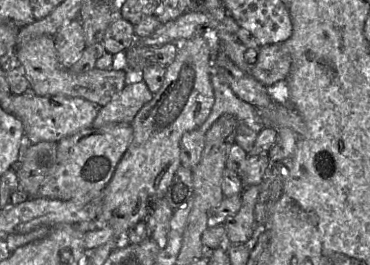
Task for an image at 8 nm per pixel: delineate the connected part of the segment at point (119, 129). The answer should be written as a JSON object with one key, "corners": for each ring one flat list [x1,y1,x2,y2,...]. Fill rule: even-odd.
{"corners":[[107,124,85,128,58,142,56,163,50,169,39,197,89,202,103,193,132,139,131,124]]}

